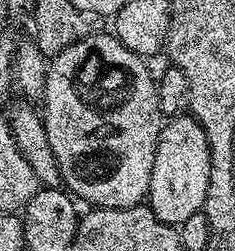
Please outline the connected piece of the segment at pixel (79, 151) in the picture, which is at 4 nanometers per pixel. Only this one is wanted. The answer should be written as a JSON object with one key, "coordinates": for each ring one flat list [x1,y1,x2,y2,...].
{"coordinates":[[112,32,88,34,83,40,63,48,63,52,48,59,44,104,47,140,51,144,51,152,55,152,55,164,59,164,64,189,74,199,82,203,90,202,90,207,103,210,126,210,146,201,163,115,157,84,151,80,144,58,131,52,131,48,123,48,121,41]]}

